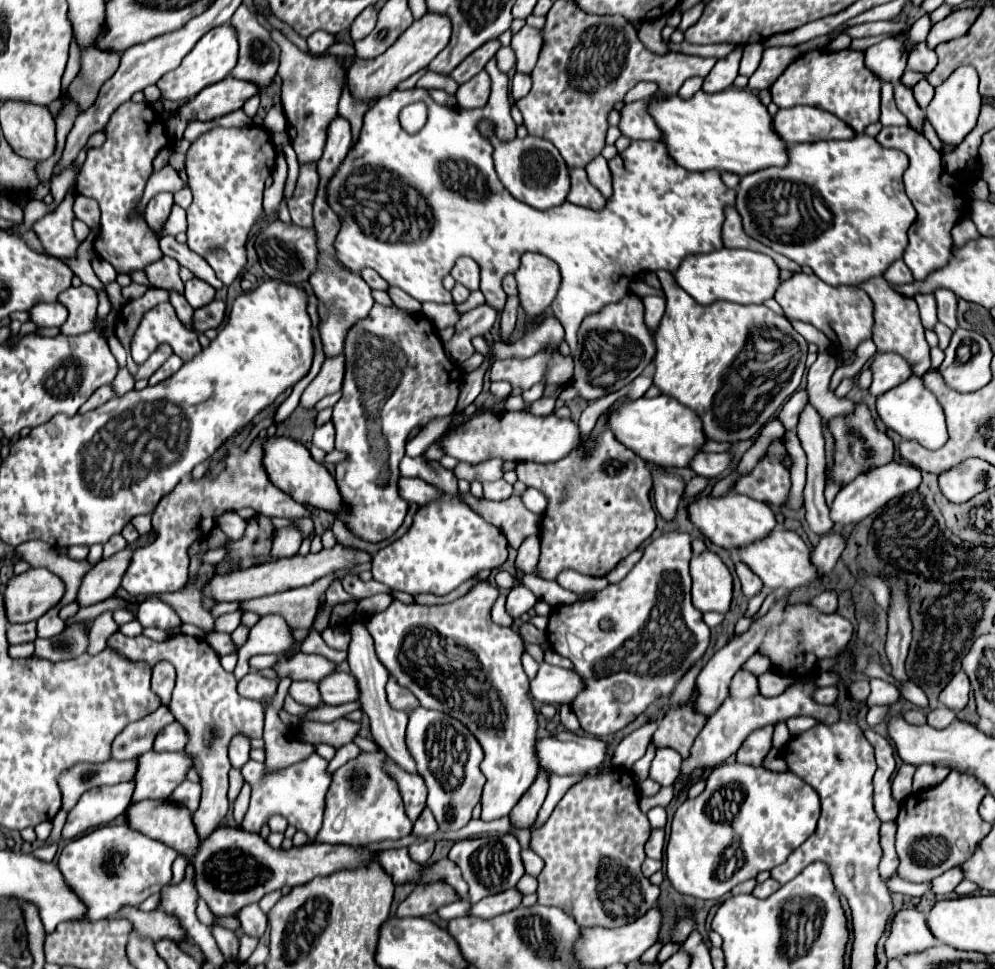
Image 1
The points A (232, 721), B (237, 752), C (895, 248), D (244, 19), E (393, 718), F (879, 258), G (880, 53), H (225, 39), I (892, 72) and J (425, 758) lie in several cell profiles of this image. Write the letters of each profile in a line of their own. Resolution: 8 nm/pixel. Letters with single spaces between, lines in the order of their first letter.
A
B
C F
D
E
G I
H
J

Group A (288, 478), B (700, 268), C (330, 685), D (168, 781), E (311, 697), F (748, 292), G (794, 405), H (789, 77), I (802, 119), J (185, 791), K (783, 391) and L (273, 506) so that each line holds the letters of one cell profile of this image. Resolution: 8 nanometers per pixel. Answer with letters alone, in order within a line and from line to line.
A
B F
C
D
E
G
H
I
J
K
L

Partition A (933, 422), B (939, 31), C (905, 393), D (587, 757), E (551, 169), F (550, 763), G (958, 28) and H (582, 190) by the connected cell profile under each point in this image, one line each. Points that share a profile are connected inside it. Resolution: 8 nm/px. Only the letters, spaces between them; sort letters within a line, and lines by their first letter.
A C
B G
D F
E
H

